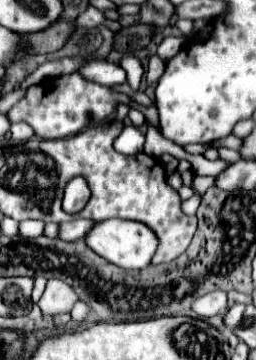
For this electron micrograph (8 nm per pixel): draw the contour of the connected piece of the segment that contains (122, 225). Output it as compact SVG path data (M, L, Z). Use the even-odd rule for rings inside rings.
M107 219L101 223L95 223L93 229L85 235L85 243L103 259L109 263L121 267L121 269L143 269L149 265L155 249L157 249L157 237L149 227L145 227L139 221L129 219Z

